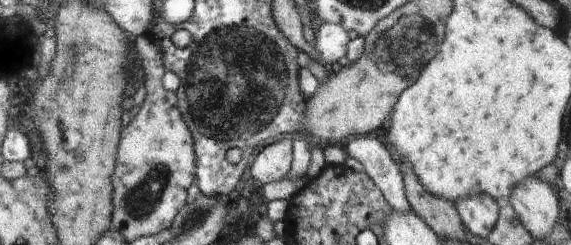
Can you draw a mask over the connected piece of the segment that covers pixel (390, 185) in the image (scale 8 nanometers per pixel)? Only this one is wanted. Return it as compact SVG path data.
M368 136L356 137L344 148L349 157L358 159L364 165L365 172L380 188L393 211L398 213L413 211L406 199L399 160L388 145L382 144L378 138Z

